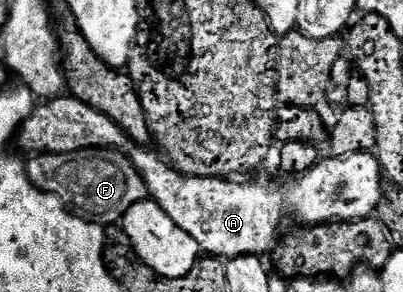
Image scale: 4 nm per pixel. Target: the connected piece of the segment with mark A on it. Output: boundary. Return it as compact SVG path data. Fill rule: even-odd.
M63 94L59 98L51 98L39 103L32 111L32 114L23 122L20 126L20 129L17 131L16 144L26 151L26 154L29 155L38 155L38 154L75 154L78 151L82 150L92 150L92 149L116 149L119 151L124 151L128 158L135 166L135 170L143 176L144 186L148 190L148 195L151 199L159 204L159 207L162 208L170 220L174 224L178 225L178 228L182 228L188 236L193 237L194 241L199 244L201 251L208 256L218 257L222 260L227 260L229 258L237 258L240 255L250 255L255 254L257 256L262 256L268 253L275 247L275 244L279 241L280 235L278 236L282 224L284 222L284 212L289 208L294 212L295 216L302 220L301 223L305 225L324 225L328 222L351 222L356 221L362 218L371 217L377 207L380 204L381 199L384 195L384 188L382 188L380 182L383 184L383 170L380 168L380 161L376 157L375 153L355 153L354 156L348 157L325 157L321 159L320 163L316 165L310 172L301 175L295 182L297 182L288 192L287 196L278 188L272 188L264 184L238 184L236 180L229 180L223 178L210 178L210 177L188 177L187 174L181 173L174 166L170 165L157 151L150 151L147 147L144 147L140 144L135 144L131 142L124 132L108 116L102 115L102 112L98 112L97 109L90 108L88 104L83 104L83 102L78 101L77 98L73 98L71 95Z

